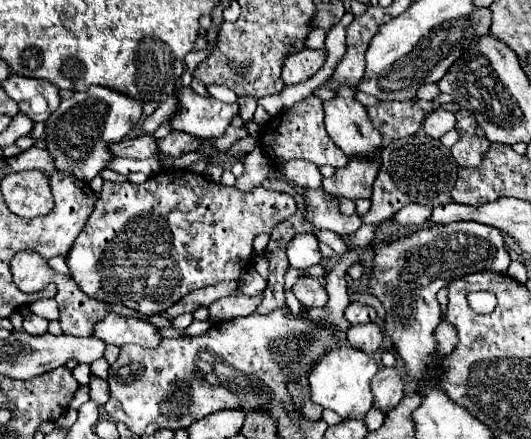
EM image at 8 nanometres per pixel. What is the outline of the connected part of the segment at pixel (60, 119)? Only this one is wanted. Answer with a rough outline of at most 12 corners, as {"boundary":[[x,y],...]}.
{"boundary":[[93,87],[45,121],[55,169],[89,183],[141,105]]}

